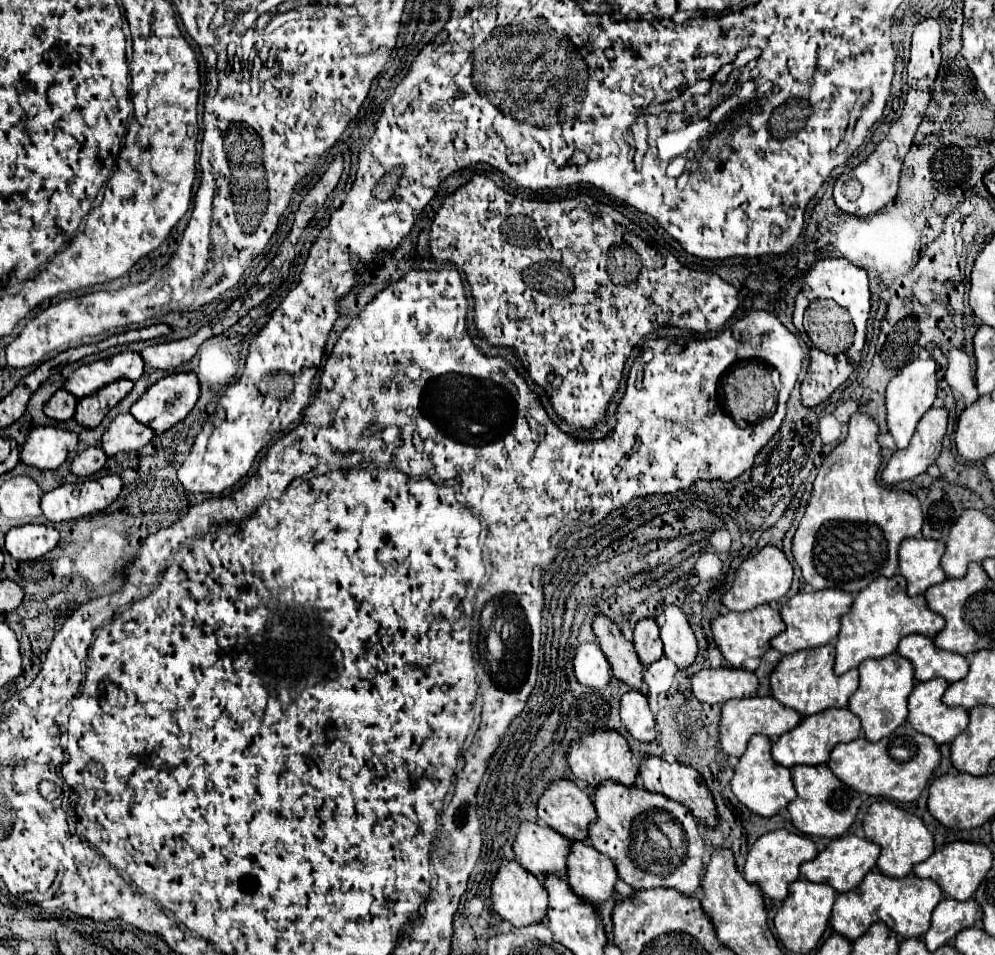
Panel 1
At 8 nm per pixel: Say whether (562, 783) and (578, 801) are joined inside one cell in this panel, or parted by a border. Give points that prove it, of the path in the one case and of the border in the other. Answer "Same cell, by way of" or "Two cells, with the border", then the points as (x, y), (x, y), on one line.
Same cell, by way of (573, 791)

